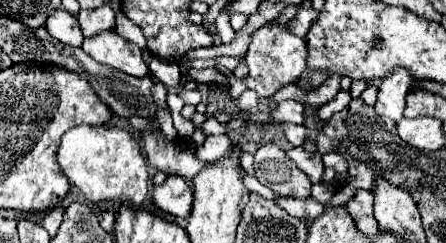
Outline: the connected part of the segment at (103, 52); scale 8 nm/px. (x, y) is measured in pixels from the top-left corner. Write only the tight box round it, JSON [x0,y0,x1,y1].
[81,31,149,77]

